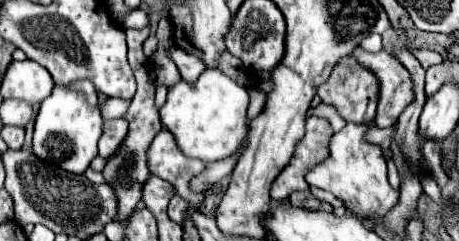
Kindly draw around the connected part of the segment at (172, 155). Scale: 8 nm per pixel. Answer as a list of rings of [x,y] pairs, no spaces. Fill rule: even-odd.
[[[159,131],[147,151],[149,171],[171,185],[175,185],[177,193],[187,199],[195,209],[201,205],[203,195],[193,195],[189,191],[189,181],[193,175],[199,175],[205,169],[205,163],[199,159],[189,159],[181,155],[173,135],[169,131]]]

